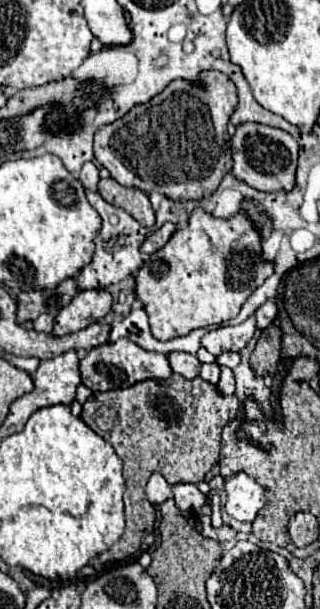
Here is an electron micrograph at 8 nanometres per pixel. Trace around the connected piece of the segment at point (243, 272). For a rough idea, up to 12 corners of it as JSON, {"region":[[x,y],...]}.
{"region":[[197,206],[135,276],[157,340],[239,314],[273,274],[243,212]]}

